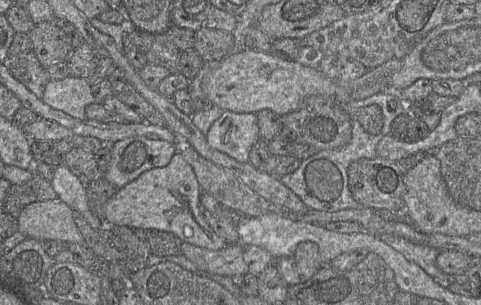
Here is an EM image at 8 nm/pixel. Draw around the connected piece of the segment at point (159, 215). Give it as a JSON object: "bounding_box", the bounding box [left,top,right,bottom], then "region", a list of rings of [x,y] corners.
{"bounding_box":[104,145,227,250],"region":[[[177,145],[177,152],[169,164],[164,167],[152,168],[143,172],[138,178],[119,188],[116,193],[104,204],[104,222],[109,226],[130,226],[144,230],[154,229],[173,233],[182,242],[209,250],[220,250],[227,243],[219,237],[205,220],[200,196],[202,189],[190,164],[184,159]]]}

